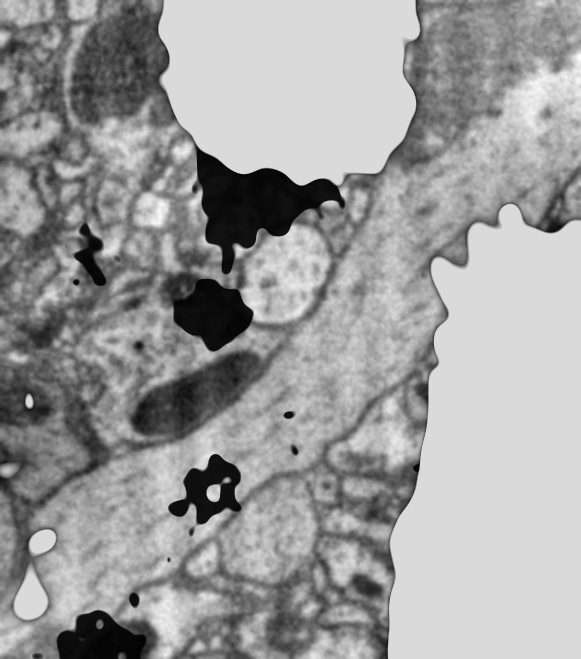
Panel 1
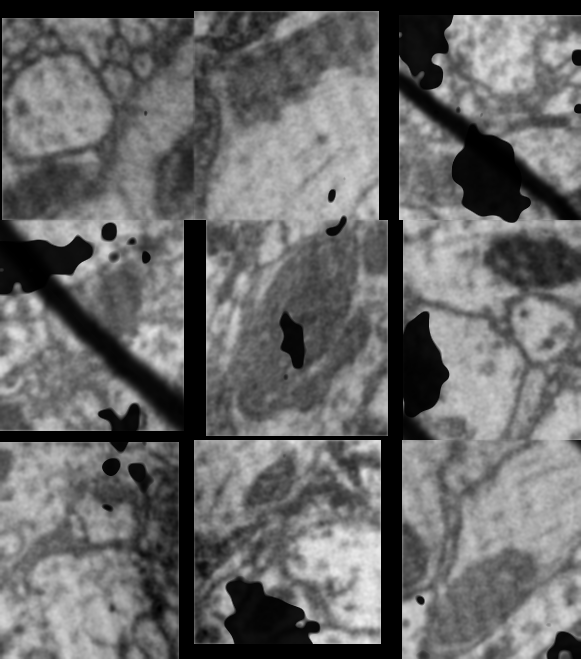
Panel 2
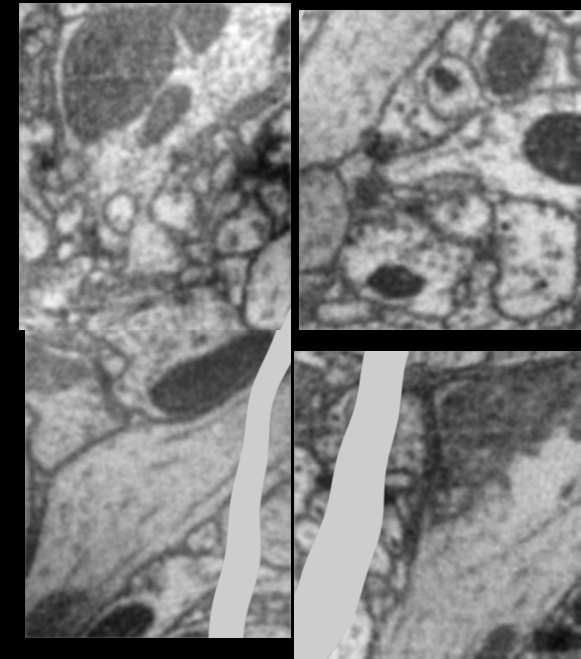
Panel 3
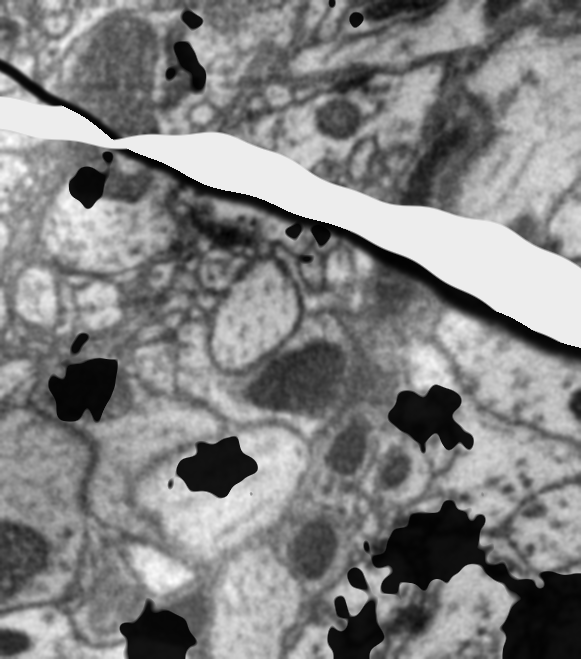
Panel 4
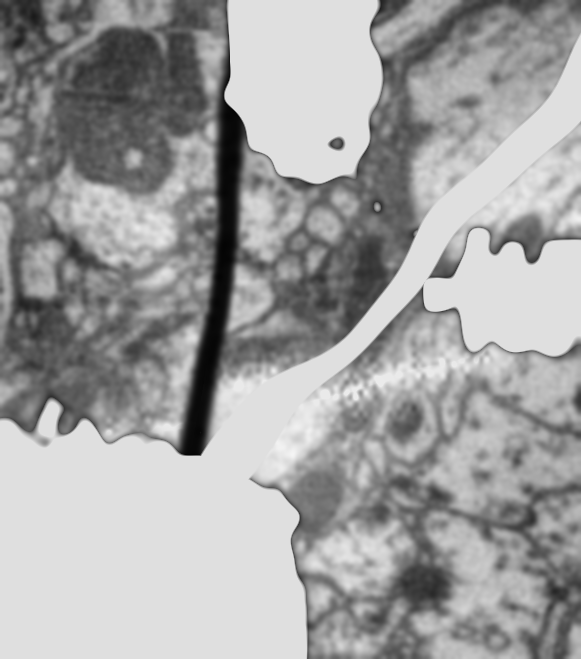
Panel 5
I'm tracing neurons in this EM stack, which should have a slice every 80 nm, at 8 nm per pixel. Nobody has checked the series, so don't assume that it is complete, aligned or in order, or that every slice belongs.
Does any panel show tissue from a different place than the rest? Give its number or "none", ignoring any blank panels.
none

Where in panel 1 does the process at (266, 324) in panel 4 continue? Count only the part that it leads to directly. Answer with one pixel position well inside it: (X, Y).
(283, 281)

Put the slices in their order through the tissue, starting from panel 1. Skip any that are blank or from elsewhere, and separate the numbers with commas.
1, 3, 2, 5, 4

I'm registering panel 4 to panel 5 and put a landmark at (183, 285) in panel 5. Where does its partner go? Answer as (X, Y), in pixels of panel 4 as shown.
(181, 277)

